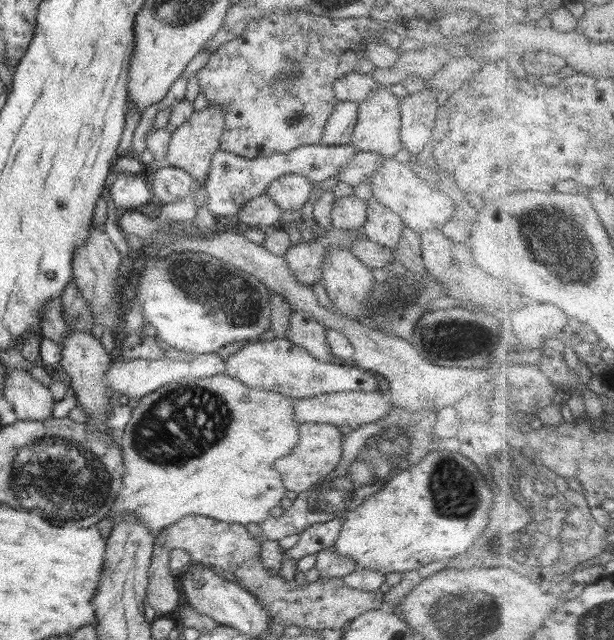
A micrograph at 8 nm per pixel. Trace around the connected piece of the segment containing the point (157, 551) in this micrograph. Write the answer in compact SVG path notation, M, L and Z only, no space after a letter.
M156 545L151 556L151 565L148 569L149 586L145 601L148 601L148 605L155 609L158 616L170 616L178 607L178 603L180 603L180 593L176 589L174 574L172 574L169 567L171 551L170 548L166 548L166 545Z

